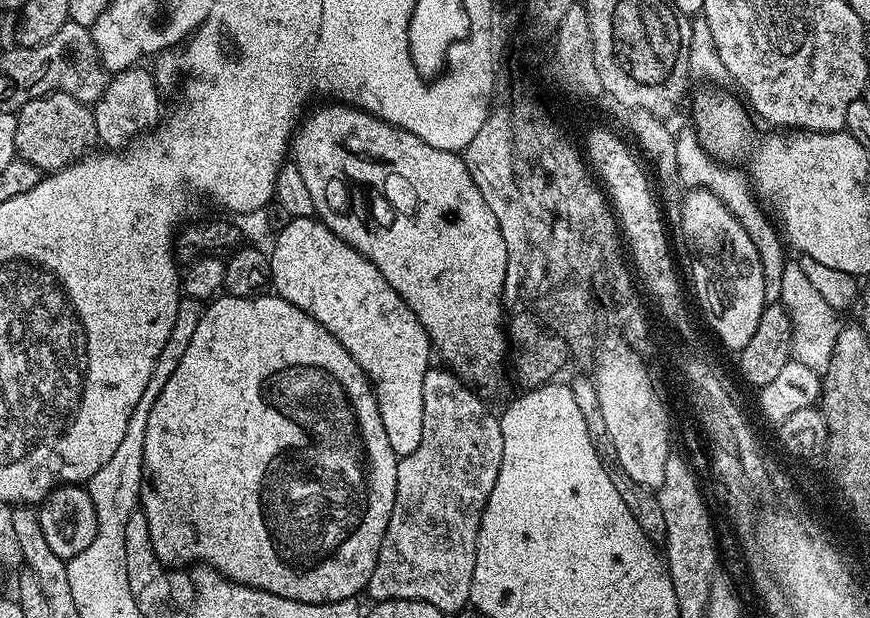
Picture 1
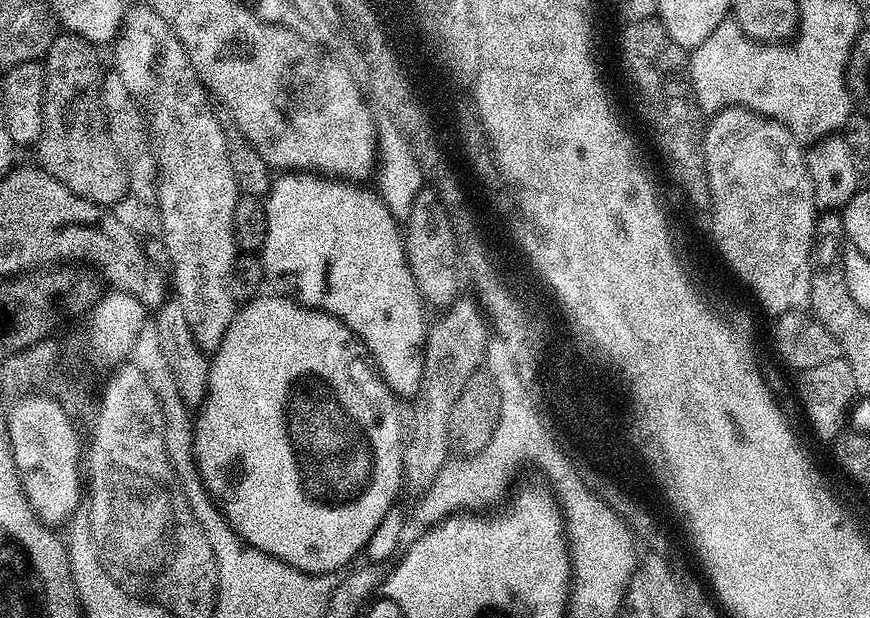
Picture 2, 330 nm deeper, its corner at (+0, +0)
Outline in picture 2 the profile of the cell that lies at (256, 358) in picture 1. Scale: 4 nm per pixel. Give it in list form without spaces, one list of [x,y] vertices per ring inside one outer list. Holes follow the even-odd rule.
[[[261,294],[257,296],[256,299],[250,300],[247,304],[243,305],[243,307],[237,311],[236,317],[230,322],[230,330],[226,330],[226,338],[222,338],[218,350],[211,353],[208,366],[208,389],[204,395],[203,402],[200,403],[200,407],[195,413],[194,423],[192,425],[192,446],[194,458],[196,459],[196,469],[202,478],[202,482],[206,486],[206,490],[212,495],[213,500],[220,505],[220,510],[228,520],[228,525],[232,527],[246,543],[303,572],[309,572],[310,574],[336,574],[341,570],[347,569],[349,565],[353,563],[351,560],[354,559],[356,555],[359,557],[361,553],[363,553],[366,542],[370,542],[370,534],[374,534],[374,530],[378,526],[378,522],[382,522],[382,517],[386,514],[386,510],[390,510],[397,503],[396,495],[399,494],[400,488],[402,489],[406,432],[405,429],[404,432],[400,429],[400,408],[396,405],[399,404],[398,397],[388,389],[388,383],[385,382],[380,376],[380,373],[376,371],[376,365],[372,363],[360,339],[358,339],[339,318],[331,316],[328,312],[320,312],[317,308],[305,308],[304,305],[297,304],[295,300],[289,300],[287,296],[279,294],[271,295],[272,296]]]

